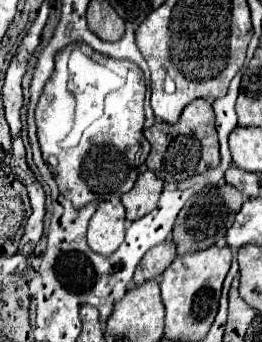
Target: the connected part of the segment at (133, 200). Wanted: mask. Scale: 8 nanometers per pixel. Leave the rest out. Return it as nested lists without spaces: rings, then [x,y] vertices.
[[[151,169],[141,173],[141,177],[137,179],[137,185],[129,193],[123,195],[127,219],[137,221],[149,211],[153,211],[157,207],[161,189],[163,189],[163,181]]]

